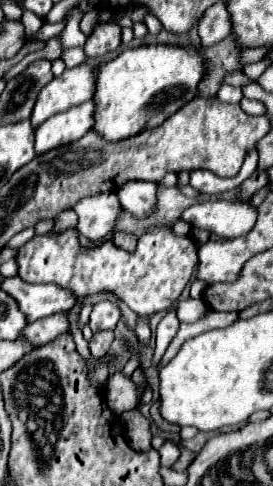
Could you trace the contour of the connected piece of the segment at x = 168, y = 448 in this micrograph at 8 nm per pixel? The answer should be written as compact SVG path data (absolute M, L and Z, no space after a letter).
M166 440L158 452L160 452L160 466L166 468L172 468L174 462L180 458L180 448L170 440Z

